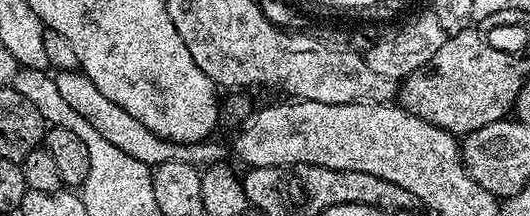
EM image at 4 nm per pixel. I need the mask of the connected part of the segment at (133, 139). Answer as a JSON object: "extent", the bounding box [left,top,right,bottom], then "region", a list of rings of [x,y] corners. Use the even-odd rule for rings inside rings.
{"extent":[58,70,228,166],"region":[[[81,70],[73,71],[66,72],[63,76],[60,76],[58,86],[60,94],[68,102],[68,106],[72,106],[108,142],[125,152],[125,154],[130,154],[136,160],[151,166],[172,162],[173,160],[183,160],[195,166],[209,166],[215,163],[215,161],[222,162],[227,159],[225,157],[226,152],[228,156],[227,147],[225,150],[220,144],[210,144],[211,142],[173,144],[170,140],[161,140],[155,132],[145,128],[136,118],[132,118],[132,114],[128,114],[128,110],[124,110],[124,106],[116,106],[116,102],[104,98],[104,94],[100,94],[96,82],[92,82],[92,78],[88,78],[85,72]]]}

